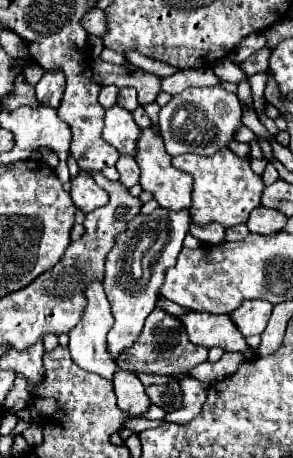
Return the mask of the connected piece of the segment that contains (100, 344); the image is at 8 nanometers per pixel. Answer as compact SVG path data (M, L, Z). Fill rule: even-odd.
M89 282L87 284L87 290L85 290L85 298L87 298L87 306L83 310L83 318L79 320L79 326L75 326L75 330L69 330L71 358L83 370L97 372L103 378L113 380L113 374L117 370L117 364L111 360L111 356L107 352L107 332L113 326L113 316L111 316L109 302L107 302L107 296L103 292L101 282Z

